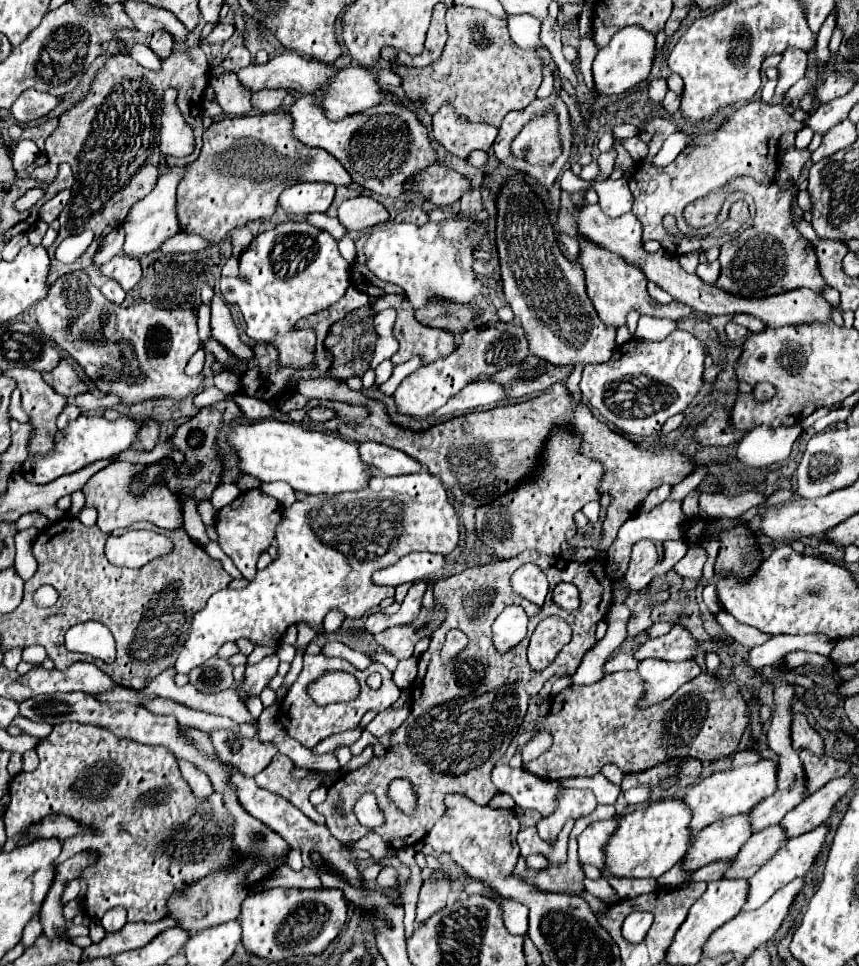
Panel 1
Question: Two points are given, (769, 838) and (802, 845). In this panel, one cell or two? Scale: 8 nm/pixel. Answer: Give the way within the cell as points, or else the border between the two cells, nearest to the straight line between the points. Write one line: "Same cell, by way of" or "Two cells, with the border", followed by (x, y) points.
Two cells, with the border (748, 881), (765, 862), (771, 859), (773, 854), (779, 851), (779, 848), (782, 848), (788, 842), (788, 839)

